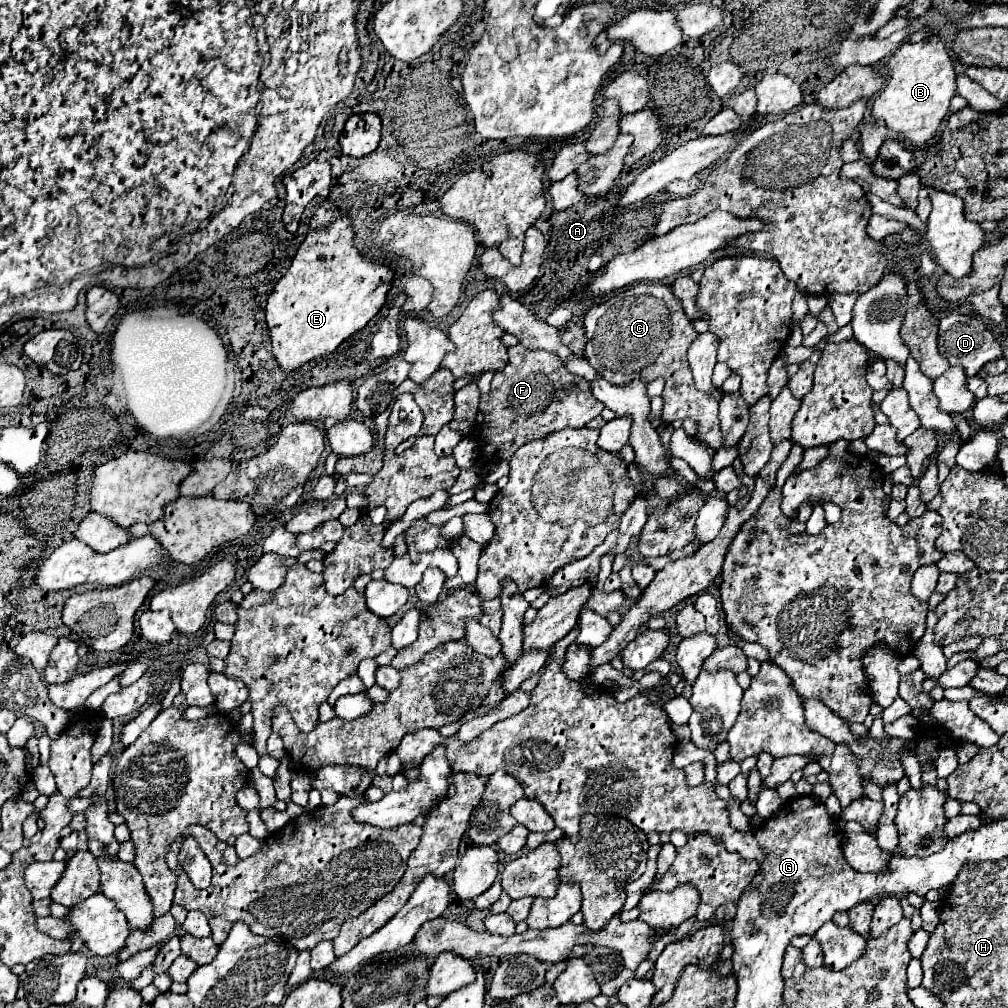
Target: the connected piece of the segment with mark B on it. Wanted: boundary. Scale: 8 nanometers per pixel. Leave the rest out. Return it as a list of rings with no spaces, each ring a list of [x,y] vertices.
[[[933,34],[917,44],[905,42],[887,60],[887,86],[873,102],[873,118],[887,122],[887,128],[901,132],[909,142],[921,146],[931,140],[949,112],[949,102],[957,92],[955,68],[943,40]]]

